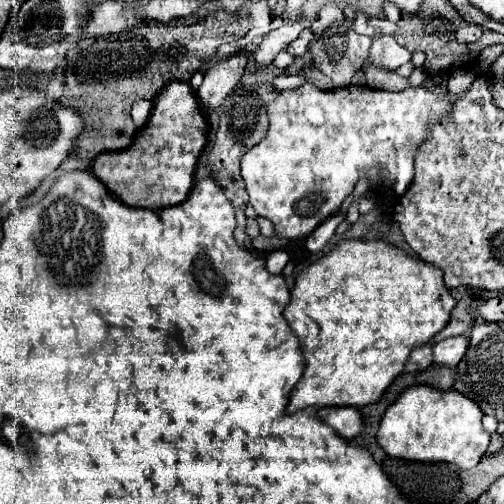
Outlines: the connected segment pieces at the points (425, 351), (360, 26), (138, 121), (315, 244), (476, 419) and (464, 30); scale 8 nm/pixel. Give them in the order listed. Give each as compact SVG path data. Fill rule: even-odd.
M426 344L426 346L418 346L410 352L410 358L408 358L404 370L406 372L420 372L420 370L426 370L430 364L432 364L432 346Z
M357 11L353 20L353 30L358 34L364 34L374 38L376 36L376 32L375 30L371 30L371 27L367 25L367 20L368 18L363 12Z
M138 100L134 102L132 106L132 120L138 128L142 128L150 116L150 108L152 108L152 102L150 100Z
M338 212L334 216L330 216L328 220L324 220L324 224L320 224L320 228L316 228L316 232L312 232L308 238L306 238L306 248L310 252L318 252L324 248L324 244L330 240L330 236L334 234L336 226L346 218L344 212Z
M416 384L400 392L392 406L386 408L376 440L392 458L450 462L458 468L474 468L490 444L490 434L486 434L480 424L482 416L482 410L456 390Z
M470 24L466 27L462 27L456 32L456 40L462 44L468 44L476 42L483 34L481 26Z

